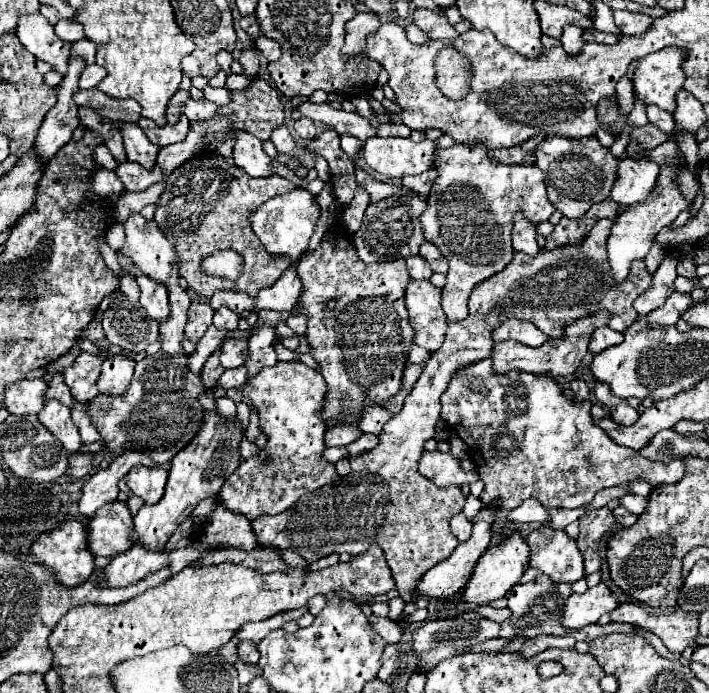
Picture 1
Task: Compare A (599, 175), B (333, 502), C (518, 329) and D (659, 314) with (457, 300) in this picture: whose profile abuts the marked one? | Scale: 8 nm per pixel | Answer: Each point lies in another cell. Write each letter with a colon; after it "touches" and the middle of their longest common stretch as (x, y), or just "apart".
A: touches (545, 186)
B: touches (475, 285)
C: apart
D: apart

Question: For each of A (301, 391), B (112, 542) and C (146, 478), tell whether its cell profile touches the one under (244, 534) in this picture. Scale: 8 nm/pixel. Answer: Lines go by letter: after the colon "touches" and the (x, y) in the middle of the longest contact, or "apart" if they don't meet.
A: touches (235, 511)
B: apart
C: apart

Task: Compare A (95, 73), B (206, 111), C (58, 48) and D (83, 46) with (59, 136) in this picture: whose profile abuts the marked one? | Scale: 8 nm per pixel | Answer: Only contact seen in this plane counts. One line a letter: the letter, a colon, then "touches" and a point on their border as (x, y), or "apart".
A: touches (79, 76)
B: apart
C: touches (66, 67)
D: touches (80, 59)

